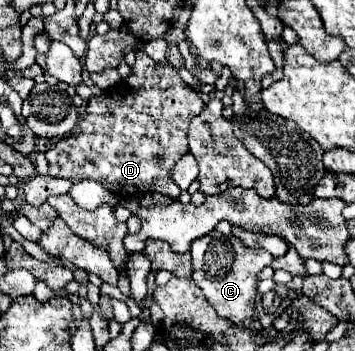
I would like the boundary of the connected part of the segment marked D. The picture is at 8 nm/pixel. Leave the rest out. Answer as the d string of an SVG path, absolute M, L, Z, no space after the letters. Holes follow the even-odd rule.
M138 51L136 63L140 63L140 75L132 73L128 79L122 79L108 93L104 93L100 97L92 97L88 101L86 117L82 117L82 121L78 125L78 131L74 131L72 135L68 135L48 147L46 159L50 161L50 175L68 179L72 183L84 181L84 179L100 181L106 189L110 189L118 197L160 191L160 193L170 195L172 199L178 199L180 189L172 181L170 171L176 165L176 161L188 151L188 139L186 139L188 123L192 117L196 117L204 109L202 91L190 89L182 81L176 67L172 67L168 63L158 65L144 51ZM156 155L160 155L164 159L162 167L156 167L152 163L152 157L156 157Z

